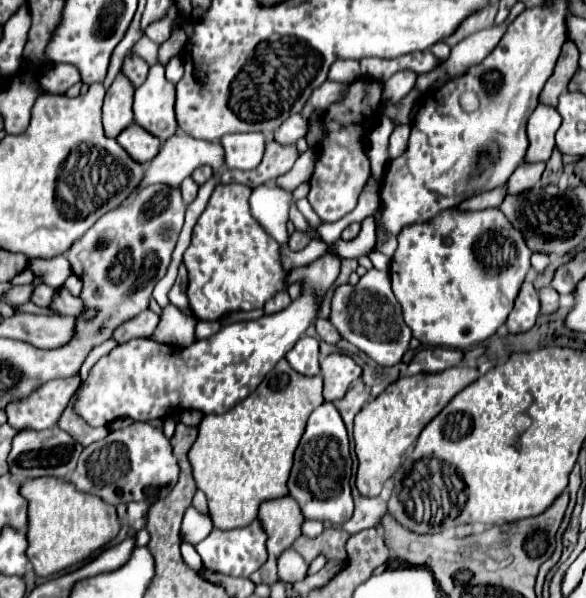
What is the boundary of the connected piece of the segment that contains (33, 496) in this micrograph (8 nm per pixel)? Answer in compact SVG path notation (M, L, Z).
M58 478L26 480L20 488L28 498L28 560L42 578L72 568L90 558L98 548L118 536L122 524L116 508L94 494L74 488L74 484Z

